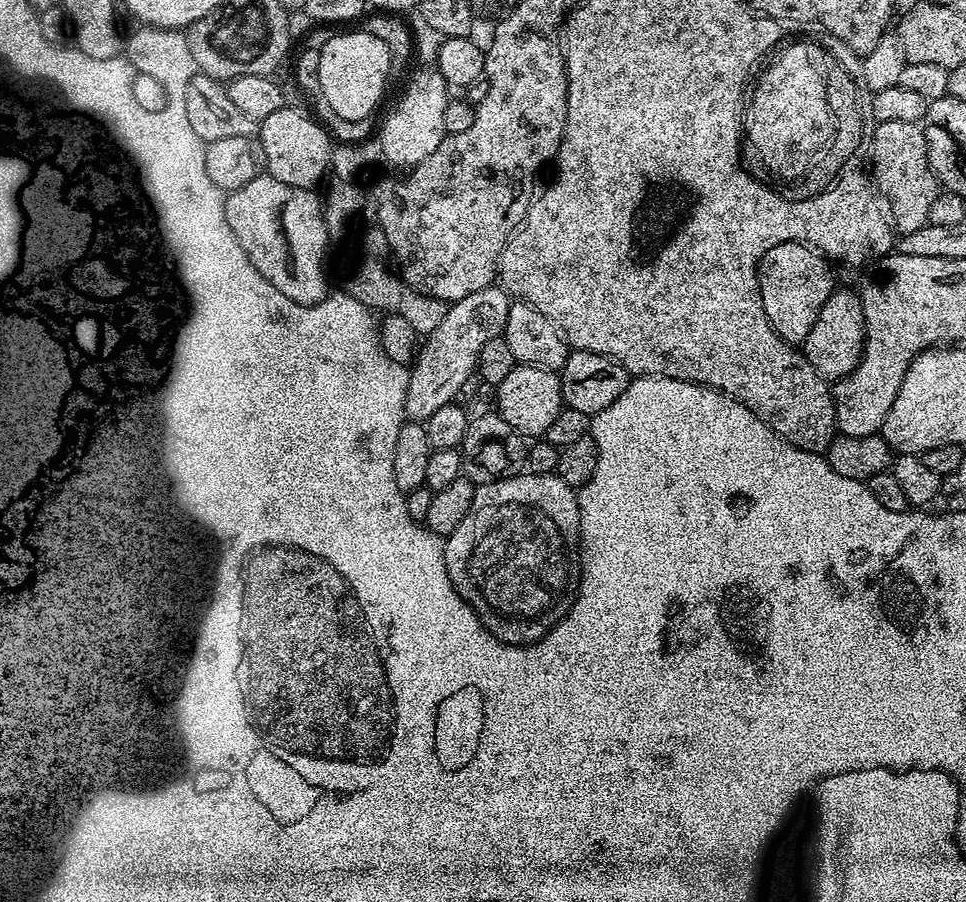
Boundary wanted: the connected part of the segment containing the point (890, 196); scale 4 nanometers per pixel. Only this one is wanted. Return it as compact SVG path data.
M882 122L876 124L873 129L872 145L868 148L868 160L872 163L870 175L879 189L879 193L888 200L895 231L903 234L910 230L922 230L922 226L929 224L930 206L942 190L940 182L932 173L932 167L928 161L924 129L920 124L914 122Z

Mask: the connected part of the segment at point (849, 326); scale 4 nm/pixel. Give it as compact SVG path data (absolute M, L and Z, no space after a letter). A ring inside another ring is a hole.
M834 290L826 298L826 306L822 306L814 330L804 339L802 351L812 369L829 382L838 381L856 369L864 353L864 311L855 291Z

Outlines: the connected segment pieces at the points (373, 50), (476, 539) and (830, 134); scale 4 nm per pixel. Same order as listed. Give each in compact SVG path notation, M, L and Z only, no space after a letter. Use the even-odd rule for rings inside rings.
M366 31L344 32L341 36L329 35L328 41L320 45L318 58L318 82L322 90L322 98L326 98L326 106L338 114L338 118L347 120L368 120L371 112L380 104L384 96L384 87L390 80L390 55L386 44Z
M529 471L519 476L476 485L470 514L466 514L458 530L454 530L454 534L450 534L444 540L444 561L446 562L446 574L450 574L450 582L454 590L458 590L460 597L480 615L480 621L483 622L485 628L507 644L535 644L546 633L551 632L554 625L570 611L576 600L576 585L580 575L580 501L577 489L562 482L562 478L558 475L544 475Z
M796 36L793 40L781 40L759 65L758 75L755 77L756 85L754 80L750 95L742 108L742 160L748 171L778 196L784 197L787 192L802 190L804 182L816 182L820 193L825 192L832 188L833 181L842 172L839 166L824 160L826 156L830 156L834 162L842 162L834 156L834 144L840 136L840 130L828 100L830 80L832 74L838 70L839 64L841 61L838 57L832 52L827 52L818 41Z

